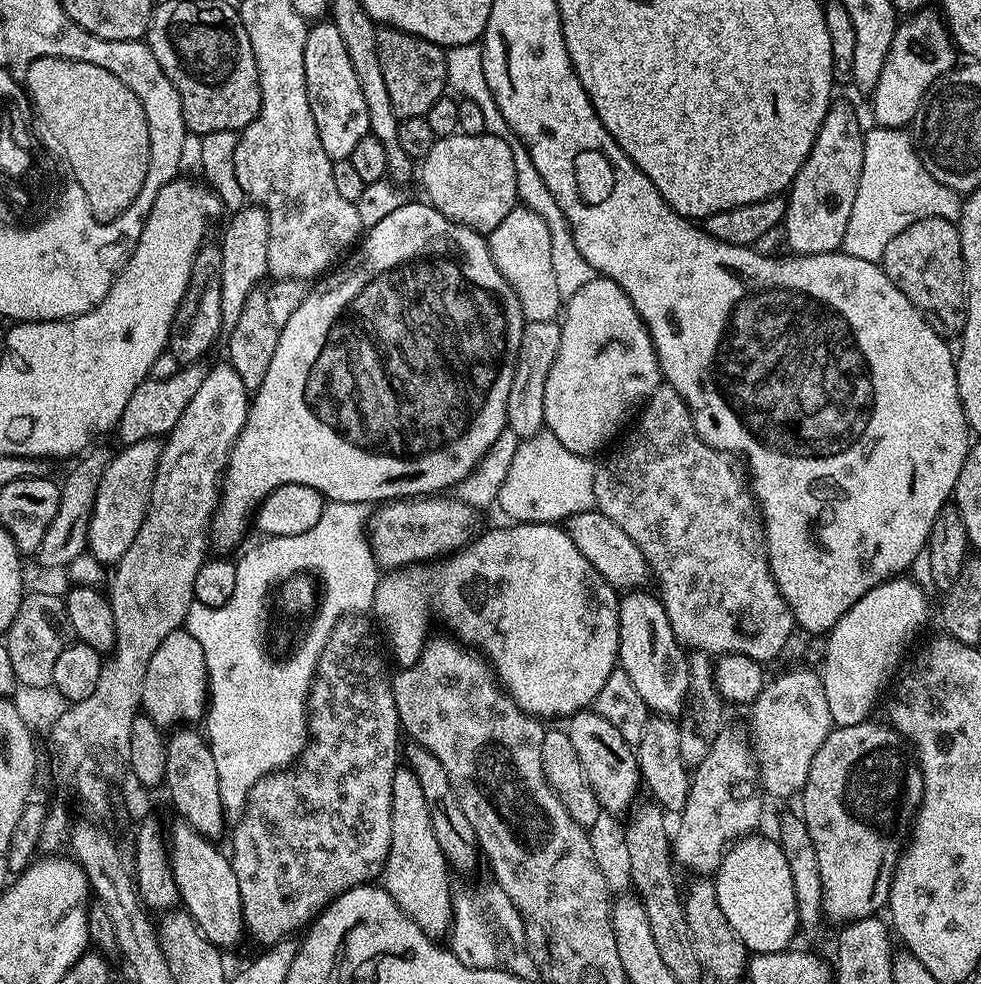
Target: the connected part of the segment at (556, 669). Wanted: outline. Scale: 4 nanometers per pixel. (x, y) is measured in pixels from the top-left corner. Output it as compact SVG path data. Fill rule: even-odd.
M519 522L507 526L482 532L467 547L439 562L410 564L389 571L378 582L370 612L384 627L392 647L391 659L396 659L397 665L416 664L425 655L424 639L433 612L450 631L483 654L522 711L537 718L567 718L595 705L598 690L618 667L618 592L582 558L563 527Z

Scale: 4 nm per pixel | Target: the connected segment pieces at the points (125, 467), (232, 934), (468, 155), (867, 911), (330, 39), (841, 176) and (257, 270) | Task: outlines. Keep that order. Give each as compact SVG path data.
M159 439L125 444L119 449L121 452L117 456L115 453L108 461L106 470L102 474L102 482L98 482L98 494L94 498L94 510L88 523L87 546L87 551L93 559L99 560L104 566L119 564L122 554L126 554L126 550L130 550L130 542L134 542L134 538L138 538L138 530L142 530L142 522L146 518L148 503L152 497L154 474L158 470L161 447Z
M183 822L166 832L168 865L172 868L174 882L180 891L179 903L183 911L194 918L202 935L221 950L245 939L246 929L242 914L242 898L238 894L238 878L234 866L227 855L216 849L217 845L208 837Z
M459 134L455 136L441 136L436 139L434 146L430 146L430 154L426 154L422 163L418 168L418 180L424 183L424 192L426 195L427 203L431 204L432 207L437 208L442 215L446 218L450 218L455 222L455 224L463 224L466 228L472 228L475 232L481 234L489 234L494 230L496 226L508 214L511 212L512 208L515 208L518 204L516 198L516 183L514 182L514 158L510 155L510 146L502 138L494 137L489 134L482 136L461 136Z
M872 723L833 727L818 754L814 754L814 762L810 762L810 774L804 783L802 819L810 830L814 850L818 854L824 915L829 921L861 920L877 915L887 905L892 875L896 873L896 864L902 851L900 835L903 832L905 835L910 822L915 821L916 811L920 809L924 797L924 779L908 741L887 723Z
M316 22L309 27L304 61L310 114L314 114L314 126L318 126L318 138L322 138L322 150L326 150L326 154L333 161L346 160L354 150L354 146L358 146L358 142L362 142L362 138L369 135L369 131L366 98L362 98L362 86L358 86L354 65L350 63L350 54L346 54L346 45L342 43L342 37L338 35L338 26L334 26L331 22Z
M839 102L829 107L814 146L792 179L792 187L786 196L788 209L782 227L787 247L792 247L789 249L793 253L809 256L835 252L843 245L846 222L850 222L850 210L854 210L854 198L862 178L864 134L865 129L860 128L854 109Z
M245 206L239 212L231 213L230 219L232 221L224 228L224 237L218 241L222 254L222 314L225 333L232 332L234 326L238 326L246 298L265 283L268 276L266 242L269 241L270 232L266 210L259 206Z

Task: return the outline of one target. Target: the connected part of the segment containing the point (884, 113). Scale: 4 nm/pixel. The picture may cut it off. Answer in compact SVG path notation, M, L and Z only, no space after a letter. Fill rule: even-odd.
M921 10L901 19L896 25L894 42L890 42L890 54L886 54L882 74L878 74L878 86L870 94L872 116L876 119L873 121L881 128L907 129L929 86L957 67L956 56L958 49L939 11Z

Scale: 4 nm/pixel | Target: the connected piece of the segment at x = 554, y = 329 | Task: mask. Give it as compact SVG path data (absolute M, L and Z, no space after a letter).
M556 320L530 321L525 323L522 330L522 346L518 346L518 358L514 366L514 378L510 382L510 394L506 397L506 425L509 433L513 432L516 438L536 436L545 431L544 427L544 399L546 398L546 378L558 358L558 346L560 345L560 324Z

